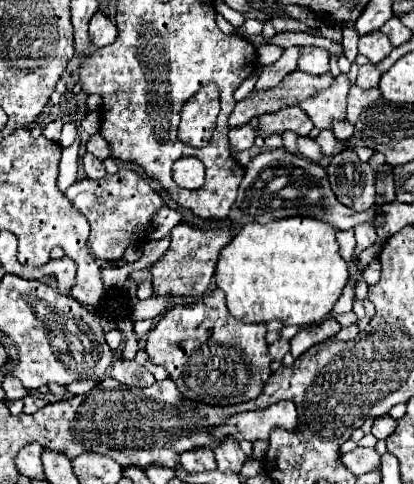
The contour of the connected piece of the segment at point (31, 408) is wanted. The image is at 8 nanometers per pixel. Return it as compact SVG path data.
M33 394L25 396L25 398L23 398L23 402L25 402L25 408L23 408L23 412L25 412L25 414L35 414L39 408L43 408L43 406L47 404L45 400L41 400L39 396L33 396Z

